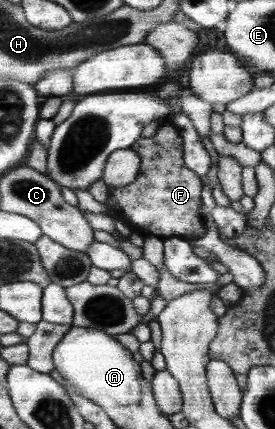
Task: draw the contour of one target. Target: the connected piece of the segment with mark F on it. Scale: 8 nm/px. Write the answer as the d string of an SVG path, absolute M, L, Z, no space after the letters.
M169 122L158 124L154 130L141 138L141 143L137 143L137 151L140 157L140 168L136 180L125 187L116 187L111 190L111 200L115 200L119 207L121 218L128 225L137 225L143 231L147 231L151 236L161 235L169 237L169 229L173 235L185 240L199 239L205 235L205 219L201 217L201 179L191 169L183 165L183 139L179 135L179 129Z

